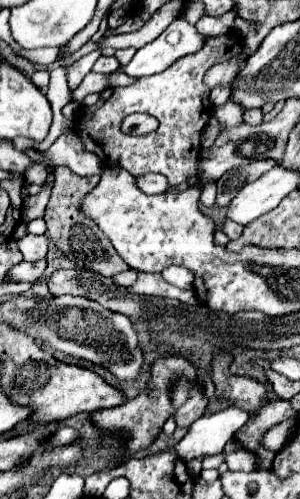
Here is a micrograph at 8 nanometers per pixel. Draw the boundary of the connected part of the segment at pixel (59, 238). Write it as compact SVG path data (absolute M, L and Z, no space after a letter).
M56 167L54 169L54 187L52 187L52 195L48 201L48 207L44 211L44 221L48 227L48 237L50 241L78 267L82 269L92 269L96 273L102 273L104 277L114 277L116 273L128 271L128 263L116 253L116 249L112 247L110 239L100 233L98 225L94 221L88 221L88 217L84 217L78 207L80 207L80 197L84 197L84 193L88 193L88 189L94 189L100 181L100 175L92 175L92 177L80 177L76 173L72 173L68 167Z

